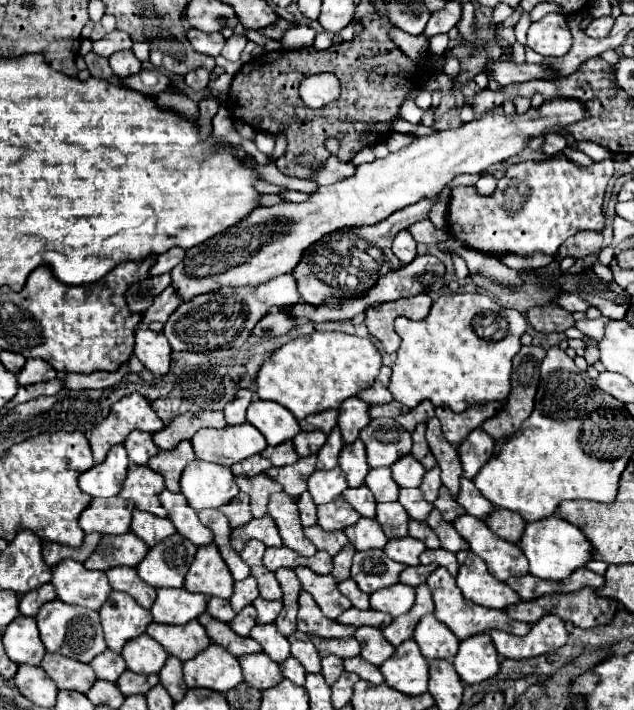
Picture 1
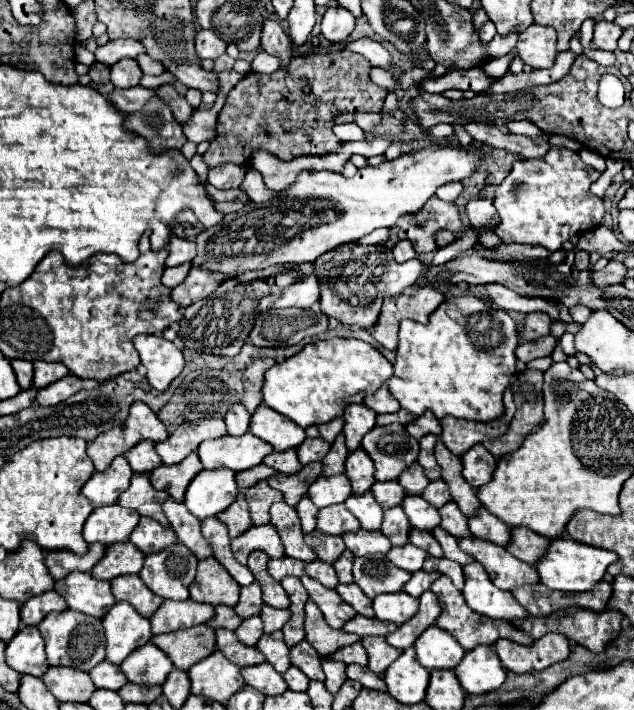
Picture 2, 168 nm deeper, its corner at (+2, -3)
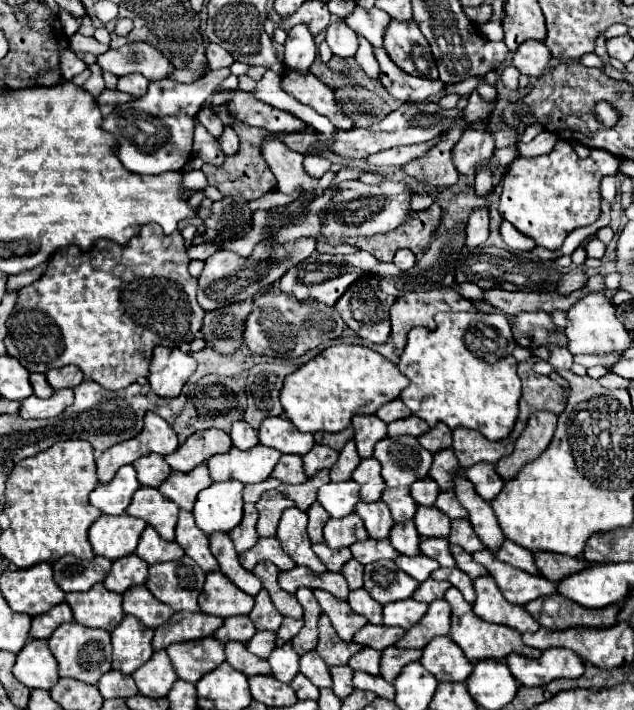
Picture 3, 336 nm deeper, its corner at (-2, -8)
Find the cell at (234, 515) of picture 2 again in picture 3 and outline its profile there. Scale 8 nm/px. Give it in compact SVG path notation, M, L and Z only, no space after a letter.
M245 503L241 523L237 525L237 529L231 529L231 531L229 531L229 537L231 537L231 541L235 543L235 549L237 549L239 553L251 549L251 547L257 543L259 535L257 535L257 531L255 531L255 525L257 525L257 509L255 509L253 503Z

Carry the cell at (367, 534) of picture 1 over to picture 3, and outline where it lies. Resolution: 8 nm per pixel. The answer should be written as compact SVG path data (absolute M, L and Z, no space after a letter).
M365 539L365 541L353 543L349 549L351 549L353 557L355 557L359 563L363 563L363 565L373 563L373 561L377 561L377 559L395 559L395 557L399 555L399 553L391 547L389 539L381 539L381 541L377 541L377 539Z

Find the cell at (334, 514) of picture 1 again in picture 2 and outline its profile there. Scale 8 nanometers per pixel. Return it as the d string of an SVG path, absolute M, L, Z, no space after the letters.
M335 504L319 510L317 530L333 536L341 536L347 532L359 530L359 520L345 508L345 504Z

